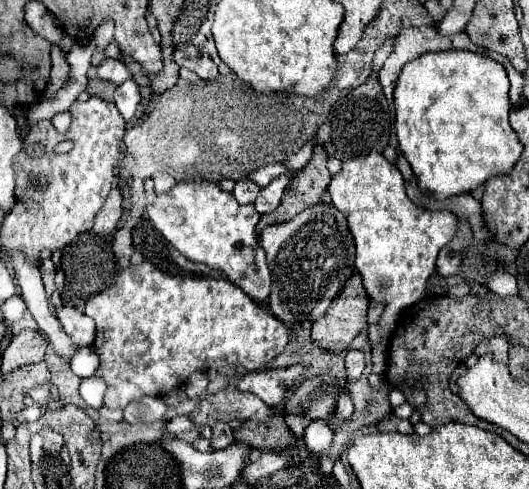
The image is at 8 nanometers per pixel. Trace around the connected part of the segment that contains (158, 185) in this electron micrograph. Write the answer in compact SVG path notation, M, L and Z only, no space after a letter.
M155 173L153 181L155 181L155 193L165 193L177 183L169 173Z

